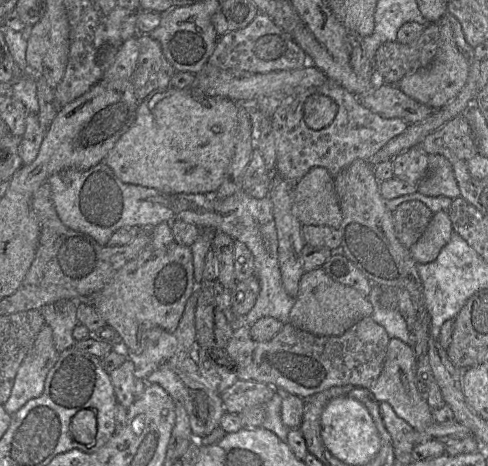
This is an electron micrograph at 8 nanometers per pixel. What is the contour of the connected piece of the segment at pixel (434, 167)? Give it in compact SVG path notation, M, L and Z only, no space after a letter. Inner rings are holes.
M430 154L427 175L418 183L418 192L427 196L461 197L454 175L453 164L444 156Z

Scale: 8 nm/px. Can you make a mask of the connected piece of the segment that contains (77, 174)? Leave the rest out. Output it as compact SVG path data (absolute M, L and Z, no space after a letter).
M104 161L87 170L62 170L46 182L61 222L70 229L88 234L100 245L107 245L112 234L122 227L152 228L162 222L177 220L198 228L213 228L243 242L253 255L254 275L260 286L256 302L244 322L252 326L260 318L272 317L283 324L289 323L296 298L289 296L282 285L277 231L269 196L256 199L243 190L226 198L206 194L165 194L153 188L122 182Z

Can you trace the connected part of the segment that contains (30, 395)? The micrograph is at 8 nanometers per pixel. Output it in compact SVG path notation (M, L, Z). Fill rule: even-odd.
M45 324L18 368L11 394L3 405L8 414L13 415L29 400L42 395L47 374L58 357L52 329Z

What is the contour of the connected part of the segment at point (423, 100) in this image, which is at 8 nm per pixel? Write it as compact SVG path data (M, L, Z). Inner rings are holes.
M446 14L439 24L439 46L432 62L415 73L405 76L397 85L406 95L433 110L445 106L459 95L467 83L470 68L470 62L455 42L453 29Z

